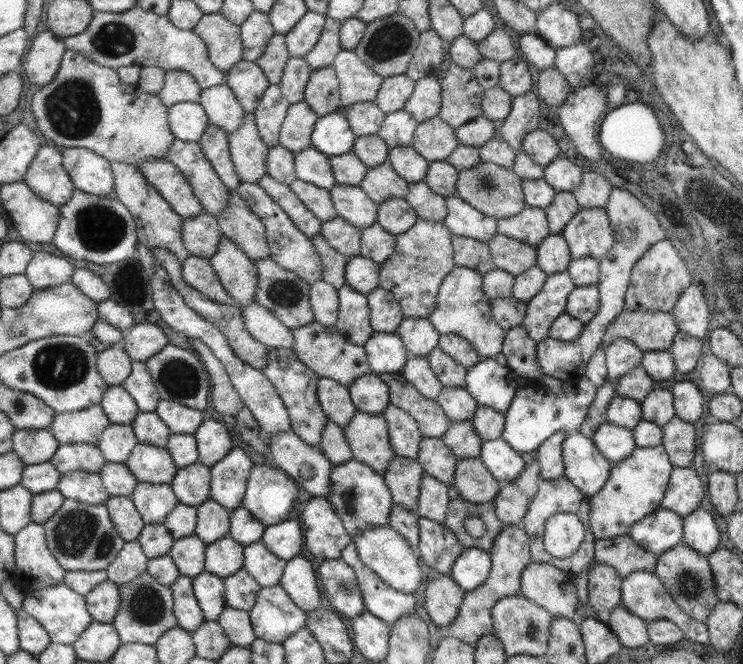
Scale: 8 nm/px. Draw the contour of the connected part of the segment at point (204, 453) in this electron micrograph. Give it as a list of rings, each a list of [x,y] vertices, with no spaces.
[[[205,420],[194,435],[198,439],[200,462],[207,466],[212,467],[232,451],[233,440],[229,430],[217,420]]]

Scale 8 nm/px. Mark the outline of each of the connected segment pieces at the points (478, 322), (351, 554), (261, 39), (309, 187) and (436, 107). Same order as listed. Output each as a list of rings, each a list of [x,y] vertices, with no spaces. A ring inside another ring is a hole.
[[[455,265],[455,268],[445,276],[445,280],[439,288],[438,300],[437,310],[428,316],[428,320],[435,325],[441,335],[457,334],[466,338],[483,358],[494,359],[497,354],[503,352],[506,330],[499,326],[492,315],[492,304],[484,290],[483,273],[465,266]]]
[[[355,542],[343,550],[342,560],[358,575],[366,610],[383,619],[390,627],[415,610],[415,596],[389,586],[375,571],[363,563]]]
[[[259,10],[242,24],[242,39],[244,44],[243,58],[256,61],[263,56],[270,40],[276,35],[269,13]]]
[[[299,178],[292,182],[290,187],[306,203],[307,208],[312,210],[323,222],[333,220],[338,216],[338,210],[331,198],[330,190],[315,186],[311,182],[305,182]]]
[[[427,76],[416,82],[414,93],[404,108],[419,123],[439,117],[442,110],[442,82],[440,76]]]

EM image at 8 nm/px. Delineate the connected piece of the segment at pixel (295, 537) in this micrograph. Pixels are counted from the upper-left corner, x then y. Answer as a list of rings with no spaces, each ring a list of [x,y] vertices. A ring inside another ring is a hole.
[[[281,521],[266,528],[261,542],[282,560],[289,561],[297,557],[297,554],[303,550],[306,536],[303,536],[303,528],[299,526],[299,522]]]

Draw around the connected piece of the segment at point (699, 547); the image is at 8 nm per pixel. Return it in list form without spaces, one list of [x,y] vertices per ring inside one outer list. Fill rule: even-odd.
[[[697,507],[684,516],[680,542],[701,555],[711,554],[719,544],[719,530],[711,515]]]

